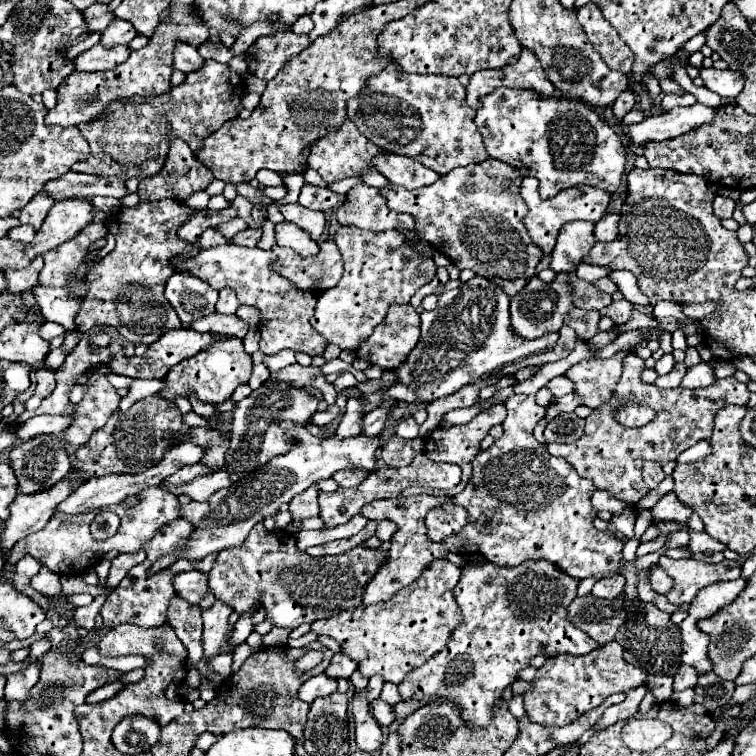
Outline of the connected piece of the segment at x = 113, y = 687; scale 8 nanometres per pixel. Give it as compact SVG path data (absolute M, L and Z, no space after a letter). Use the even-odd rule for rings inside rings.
M122 682L108 683L94 691L92 691L86 698L87 703L99 703L105 699L112 698L116 695L126 684Z

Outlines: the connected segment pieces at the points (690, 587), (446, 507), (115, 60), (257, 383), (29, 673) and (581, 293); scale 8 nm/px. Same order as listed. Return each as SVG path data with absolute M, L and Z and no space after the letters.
M662 556L662 568L674 580L672 590L666 594L670 604L690 604L692 598L708 584L740 578L738 562L706 564L698 560L670 560Z
M442 504L426 516L426 528L430 540L444 540L460 532L466 524L466 510L456 504Z
M96 44L90 50L86 50L84 54L80 54L74 62L76 62L76 68L82 72L100 72L100 70L116 68L130 54L132 54L132 50L124 44L114 46L110 50L106 50L102 44Z
M257 351L252 355L253 368L248 382L252 391L258 389L270 377L270 372L263 363L264 356L261 351Z
M24 660L24 664L26 664L24 670L6 676L8 678L6 694L4 694L6 700L24 700L28 690L38 682L40 666L36 662L30 662L30 660Z
M568 274L568 282L572 282L572 302L578 308L586 308L586 310L600 310L604 306L608 306L612 302L610 294L604 294L600 290L596 290L592 284L578 280L576 274Z

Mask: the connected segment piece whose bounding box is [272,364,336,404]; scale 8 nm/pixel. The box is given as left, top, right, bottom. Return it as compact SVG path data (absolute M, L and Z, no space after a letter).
M292 364L284 370L278 370L272 374L274 380L278 382L288 382L290 386L296 388L316 388L324 394L324 400L328 404L336 402L336 390L332 384L328 384L324 380L324 374L318 366L300 366L300 364Z

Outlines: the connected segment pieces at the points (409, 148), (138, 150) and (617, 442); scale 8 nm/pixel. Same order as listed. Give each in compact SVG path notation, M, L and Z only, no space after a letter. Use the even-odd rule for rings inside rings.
M390 62L380 74L374 74L368 80L368 86L358 96L348 100L348 120L352 120L356 128L382 150L410 156L420 164L432 168L440 176L448 174L458 166L484 162L488 158L488 152L482 144L482 136L474 124L474 110L466 104L464 86L458 82L458 78L452 76L408 74L400 70L394 62Z
M204 60L200 70L186 74L186 80L168 90L168 94L160 94L158 98L134 96L128 100L110 102L100 118L80 124L80 132L90 144L92 154L84 162L76 162L72 170L96 176L122 176L124 180L144 180L156 176L168 158L172 138L184 140L196 154L208 134L240 114L244 108L244 88L244 78L232 72L228 64Z
M630 352L624 358L624 370L622 378L616 384L616 402L608 402L608 406L594 408L592 414L586 418L586 430L584 436L574 444L548 444L548 452L552 456L560 456L566 462L572 464L572 468L578 472L578 476L588 478L598 486L598 490L610 492L614 498L624 500L628 504L636 504L640 498L646 496L646 486L642 480L642 464L646 460L654 460L660 464L666 464L670 460L676 460L680 452L694 446L700 440L710 440L714 430L714 416L720 408L728 404L746 406L750 398L750 390L746 384L738 382L736 378L722 378L716 380L708 388L672 388L662 390L654 384L644 384L640 380L640 374L644 370L644 360L638 358L634 352ZM620 404L646 404L656 412L654 420L648 422L642 428L626 428L616 422L614 412Z

